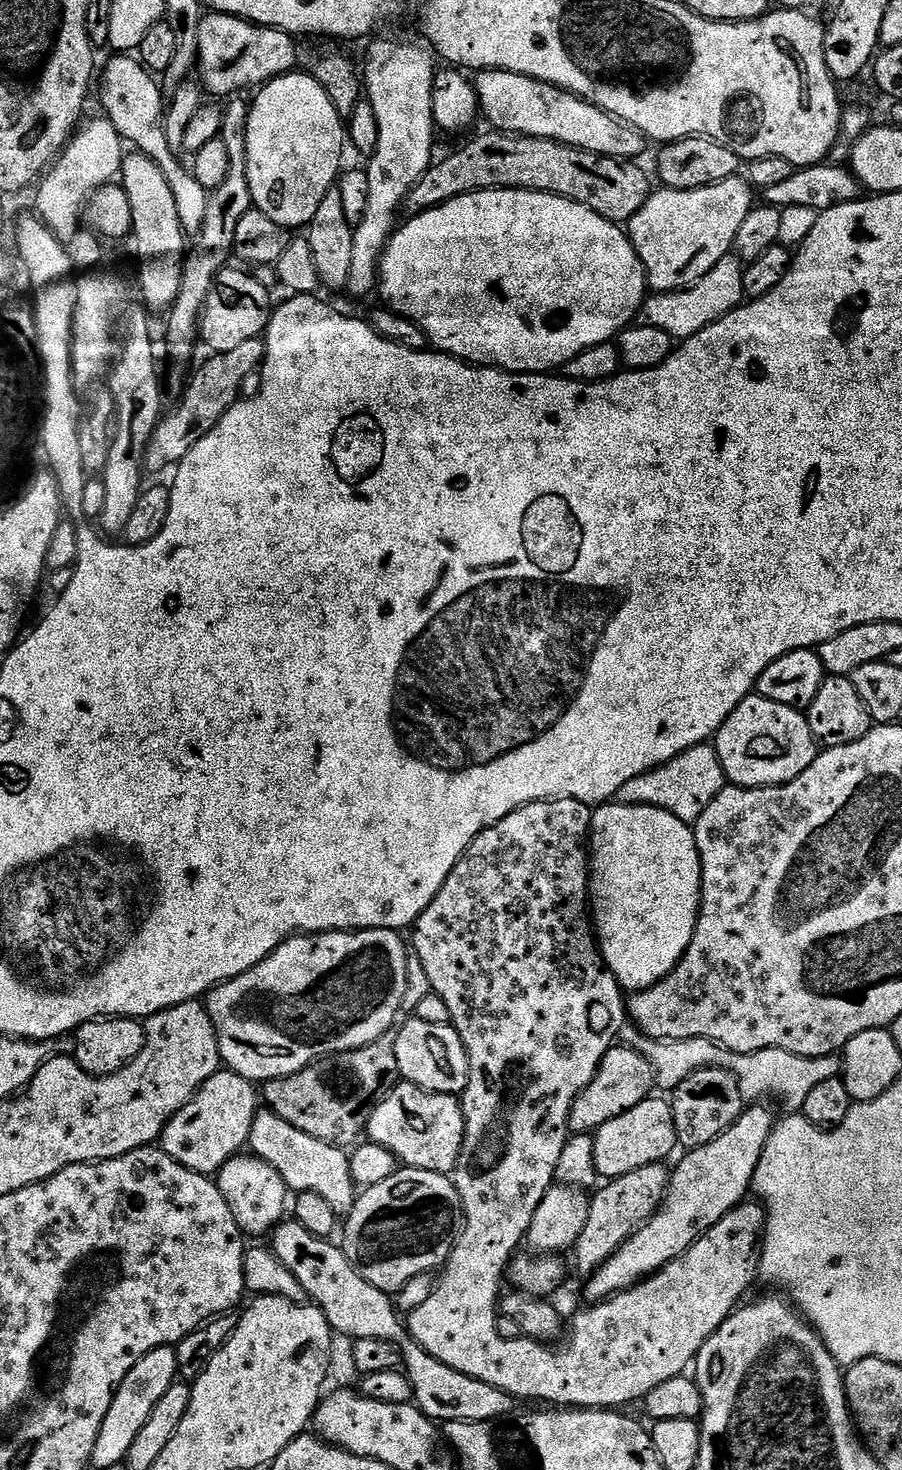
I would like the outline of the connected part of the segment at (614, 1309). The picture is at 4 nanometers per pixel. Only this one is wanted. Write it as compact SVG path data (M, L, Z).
M571 798L559 800L539 800L533 804L523 804L518 810L506 814L502 822L482 830L474 842L464 851L464 856L456 863L450 878L438 890L434 902L430 902L428 909L416 919L414 931L410 936L410 944L422 958L422 966L426 966L426 978L430 978L430 986L433 993L441 996L450 1009L451 1025L468 1051L470 1062L470 1078L468 1085L462 1093L464 1106L464 1146L460 1151L460 1157L456 1163L454 1179L456 1189L460 1195L460 1201L464 1207L464 1226L460 1235L456 1237L456 1245L452 1248L451 1261L443 1265L444 1277L438 1280L433 1287L430 1298L422 1302L422 1306L407 1313L406 1327L411 1336L424 1347L438 1362L450 1366L450 1370L458 1370L470 1378L478 1378L478 1382L486 1382L490 1386L498 1386L506 1394L513 1398L520 1396L524 1400L545 1400L548 1406L567 1406L572 1410L620 1410L623 1404L632 1404L643 1401L645 1396L654 1390L654 1386L662 1386L662 1382L670 1382L670 1378L683 1376L693 1367L696 1355L702 1350L702 1346L712 1337L726 1322L726 1318L736 1311L738 1305L745 1299L748 1287L757 1283L760 1271L760 1254L764 1239L764 1226L766 1213L759 1203L745 1202L730 1210L722 1222L710 1226L710 1230L690 1250L683 1252L677 1260L670 1262L662 1270L658 1270L652 1276L647 1276L641 1284L636 1284L630 1290L618 1293L611 1300L605 1300L599 1304L585 1307L585 1312L576 1316L576 1321L571 1321L570 1331L563 1341L564 1348L555 1352L555 1347L547 1343L521 1338L511 1340L502 1338L498 1334L498 1301L501 1299L500 1279L505 1279L506 1269L511 1265L514 1257L521 1251L525 1243L530 1222L542 1202L542 1198L553 1187L556 1180L556 1167L558 1158L562 1158L562 1146L566 1146L569 1138L568 1119L570 1110L574 1106L577 1096L590 1086L602 1058L617 1043L620 1029L626 1023L626 996L616 981L616 976L604 964L600 953L600 946L596 942L596 933L590 915L590 893L588 882L590 879L590 833L592 830L593 809L587 804Z

